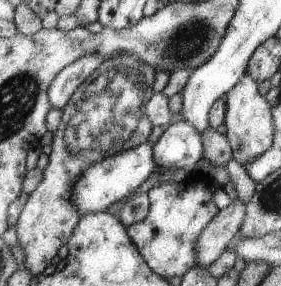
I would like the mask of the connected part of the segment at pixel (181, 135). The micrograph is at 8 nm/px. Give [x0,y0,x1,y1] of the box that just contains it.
[154,119,204,171]

